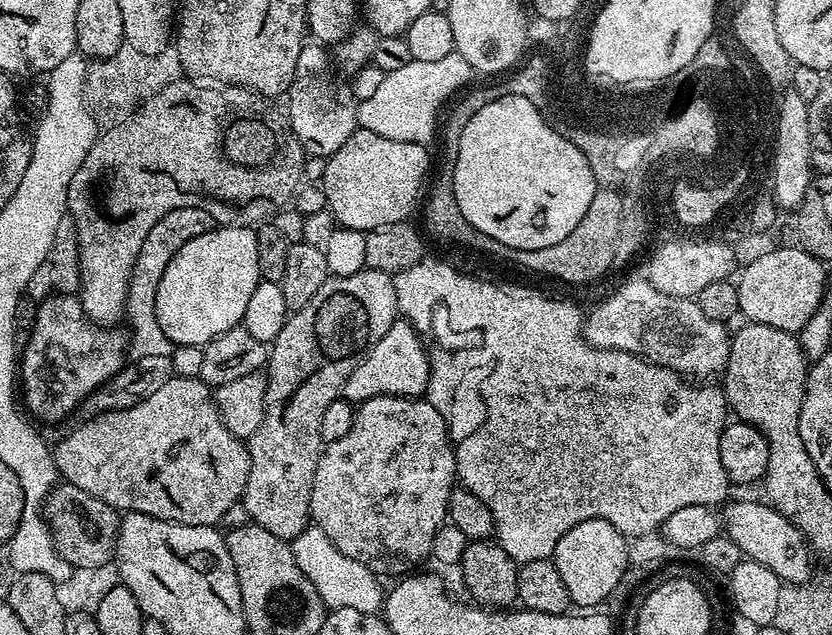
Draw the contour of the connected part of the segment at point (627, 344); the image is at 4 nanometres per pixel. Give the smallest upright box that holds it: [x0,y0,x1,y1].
[582,278,730,378]

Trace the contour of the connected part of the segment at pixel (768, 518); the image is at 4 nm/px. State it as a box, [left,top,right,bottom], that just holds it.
[722,500,814,585]

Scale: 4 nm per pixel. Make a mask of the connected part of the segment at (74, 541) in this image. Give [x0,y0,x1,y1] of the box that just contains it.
[42,482,122,568]

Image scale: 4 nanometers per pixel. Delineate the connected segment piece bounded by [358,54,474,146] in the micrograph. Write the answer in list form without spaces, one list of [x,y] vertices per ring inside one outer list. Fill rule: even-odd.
[[[453,54],[441,58],[439,62],[418,62],[411,60],[406,66],[393,72],[385,72],[379,77],[376,89],[368,97],[361,99],[358,104],[358,112],[361,117],[368,116],[367,123],[374,130],[374,134],[382,134],[382,138],[394,138],[398,142],[414,142],[415,144],[431,145],[432,135],[437,135],[438,120],[436,115],[444,104],[447,96],[455,97],[465,87],[464,83],[474,76],[474,70],[459,54]]]

